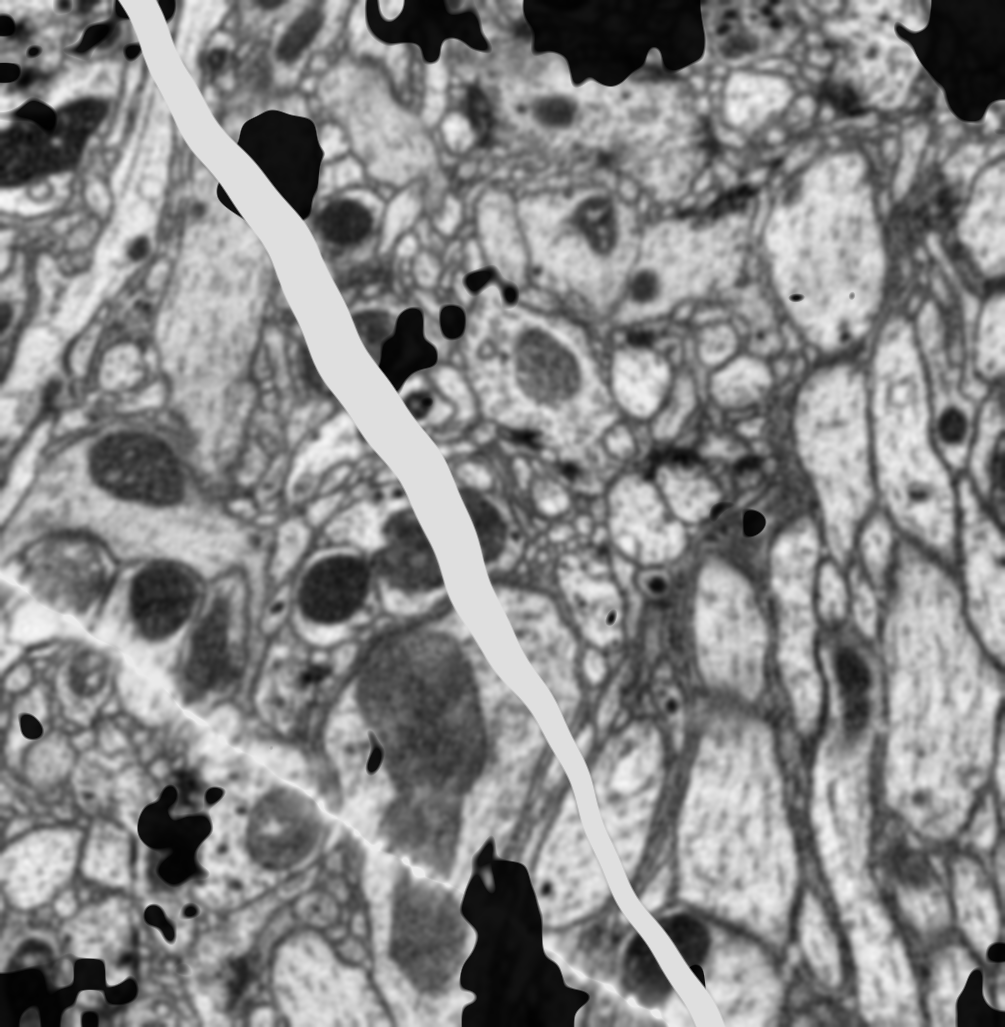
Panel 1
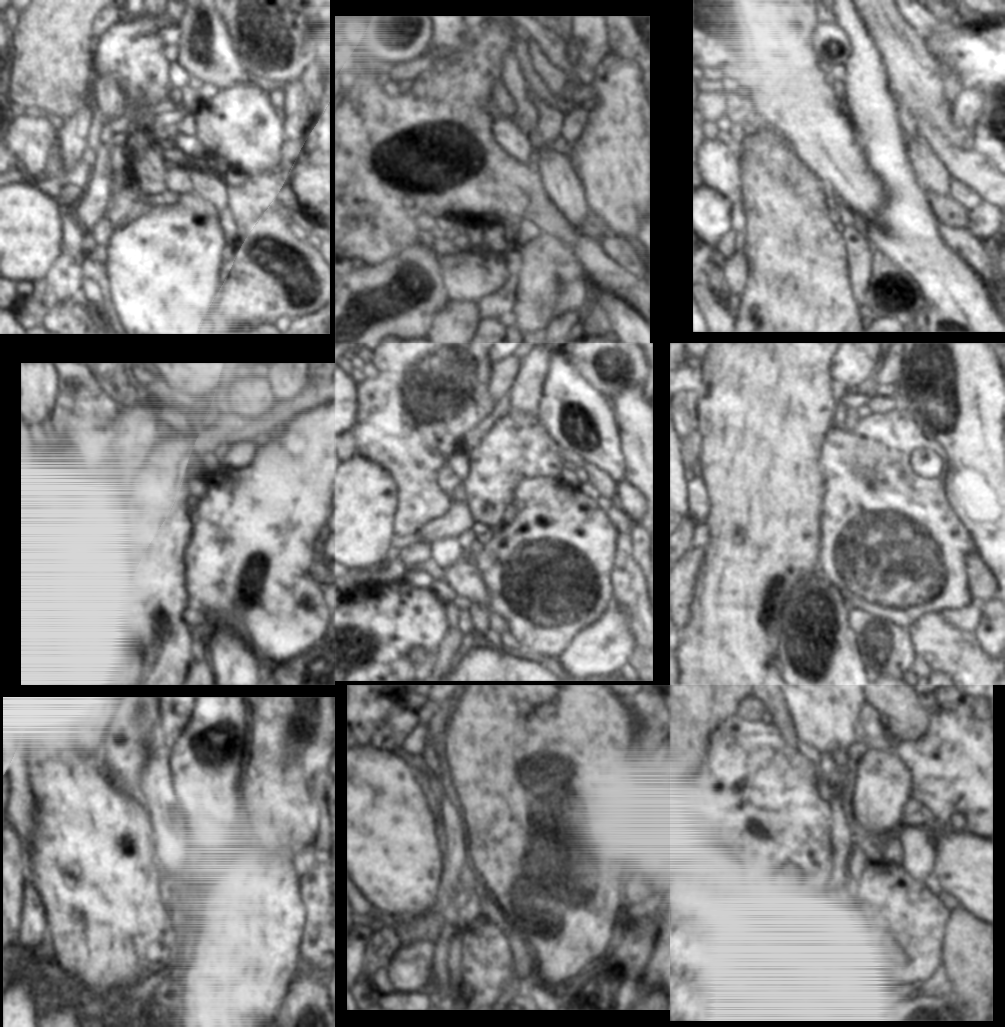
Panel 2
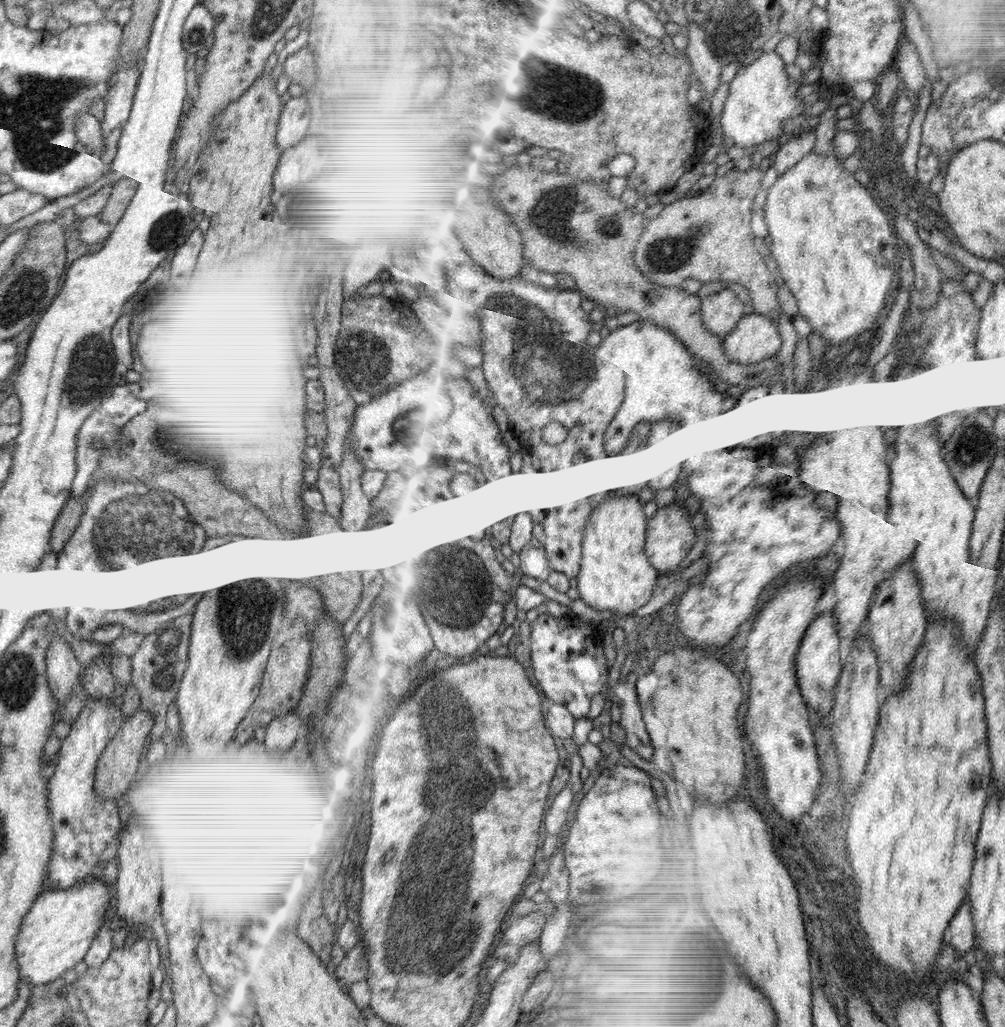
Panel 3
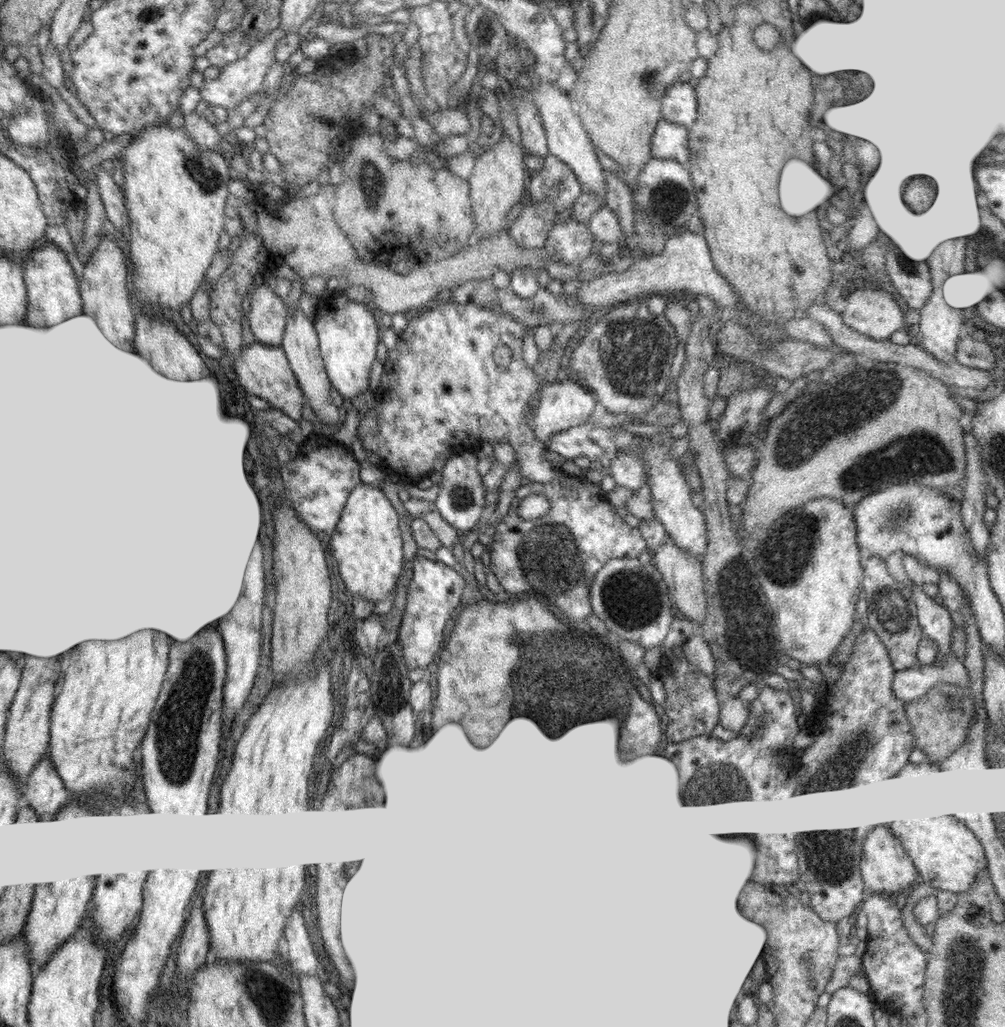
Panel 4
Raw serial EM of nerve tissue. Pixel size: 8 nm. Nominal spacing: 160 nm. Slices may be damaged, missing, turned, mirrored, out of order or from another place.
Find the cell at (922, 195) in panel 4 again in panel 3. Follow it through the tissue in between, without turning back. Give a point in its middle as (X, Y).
(125, 189)

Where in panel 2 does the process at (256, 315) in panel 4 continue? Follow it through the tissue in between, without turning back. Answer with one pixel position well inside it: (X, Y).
(288, 375)

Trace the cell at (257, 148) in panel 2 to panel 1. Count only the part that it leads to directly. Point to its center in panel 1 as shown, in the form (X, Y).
(754, 100)

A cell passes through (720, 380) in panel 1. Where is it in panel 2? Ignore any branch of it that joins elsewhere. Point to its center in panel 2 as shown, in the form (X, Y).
(251, 396)

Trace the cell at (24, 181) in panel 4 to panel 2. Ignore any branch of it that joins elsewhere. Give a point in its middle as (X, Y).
(26, 225)

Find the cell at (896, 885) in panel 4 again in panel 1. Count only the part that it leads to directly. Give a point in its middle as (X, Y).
(106, 864)

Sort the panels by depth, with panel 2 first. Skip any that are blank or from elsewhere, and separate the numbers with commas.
2, 3, 1, 4

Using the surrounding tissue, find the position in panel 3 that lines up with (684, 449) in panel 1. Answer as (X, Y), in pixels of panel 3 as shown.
(688, 472)

